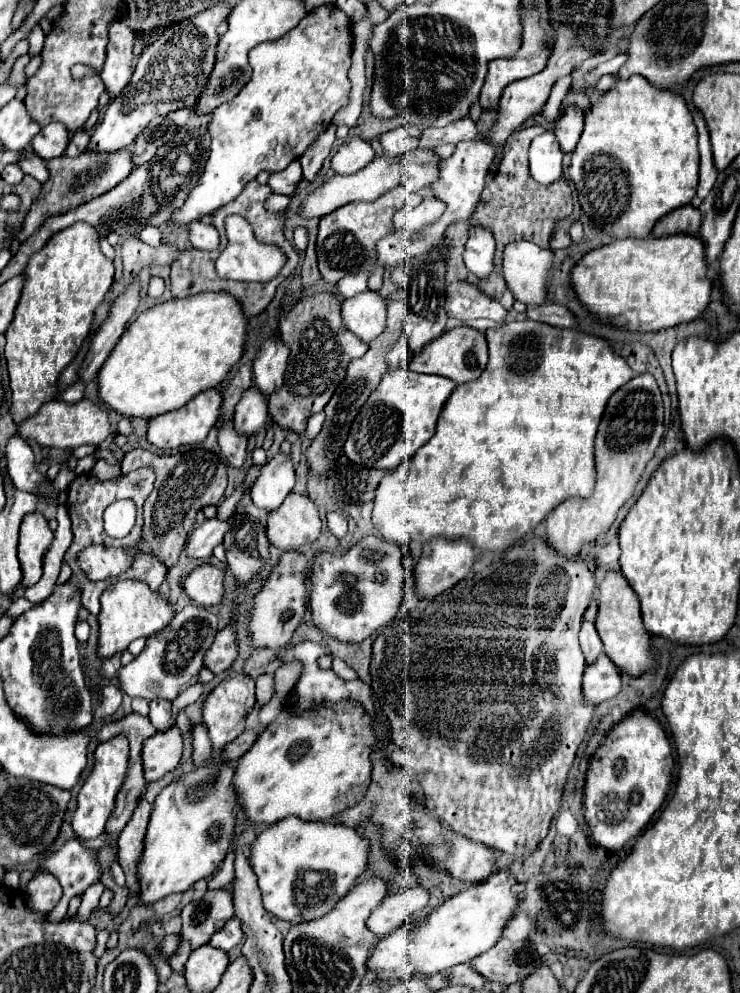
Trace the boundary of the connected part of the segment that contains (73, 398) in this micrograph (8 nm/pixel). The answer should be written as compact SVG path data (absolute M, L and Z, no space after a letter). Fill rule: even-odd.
M75 382L73 386L69 386L67 390L65 390L65 394L61 396L67 404L77 404L81 398L83 398L83 390L85 390L85 386L81 384L81 382Z

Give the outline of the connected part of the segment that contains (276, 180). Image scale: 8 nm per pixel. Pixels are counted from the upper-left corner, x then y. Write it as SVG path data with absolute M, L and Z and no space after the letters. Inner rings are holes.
M293 160L283 172L273 172L269 178L269 186L275 194L287 194L291 196L301 182L301 164L299 160Z

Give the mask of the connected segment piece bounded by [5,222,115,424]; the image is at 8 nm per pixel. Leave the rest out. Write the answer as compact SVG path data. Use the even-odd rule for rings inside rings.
M73 224L47 240L47 244L31 256L27 268L23 270L25 286L15 308L15 318L9 324L5 338L5 358L11 378L11 416L15 424L33 416L45 402L53 400L57 392L57 380L61 370L75 358L83 340L87 338L93 322L93 312L101 304L109 286L113 284L113 262L107 260L99 248L99 232L89 224Z

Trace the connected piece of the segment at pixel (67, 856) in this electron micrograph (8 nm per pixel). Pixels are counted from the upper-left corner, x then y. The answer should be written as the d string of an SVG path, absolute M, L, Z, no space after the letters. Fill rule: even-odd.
M77 838L45 856L37 872L49 872L57 876L63 886L63 897L46 915L50 922L61 921L67 914L71 898L79 892L85 892L95 880L101 878L101 866L95 858L95 850L83 848Z

